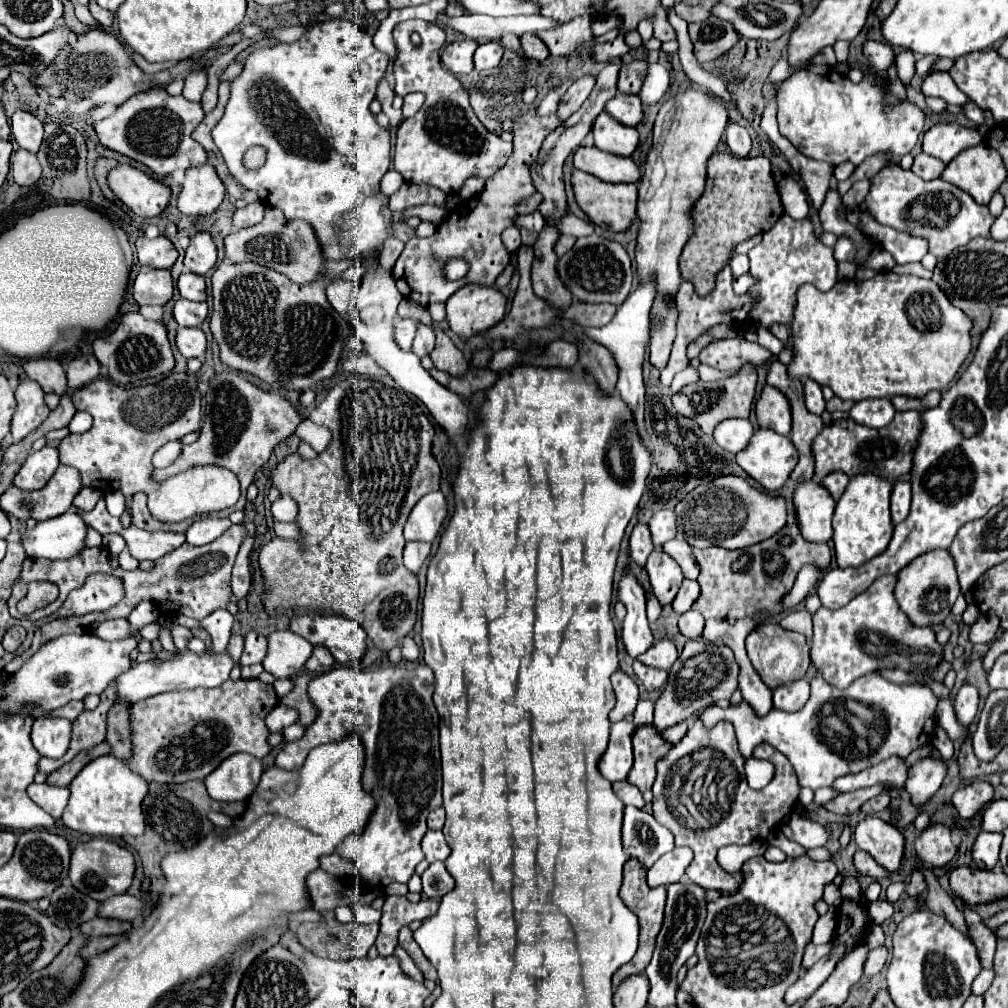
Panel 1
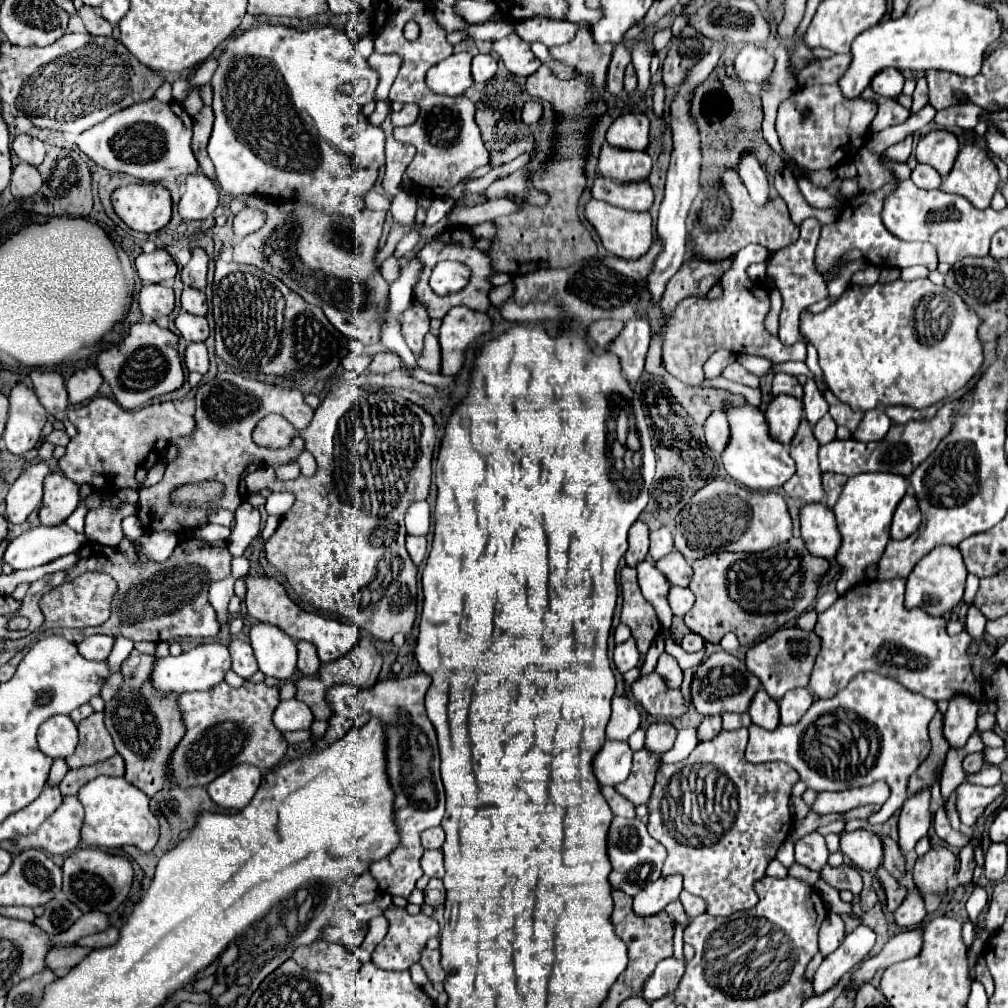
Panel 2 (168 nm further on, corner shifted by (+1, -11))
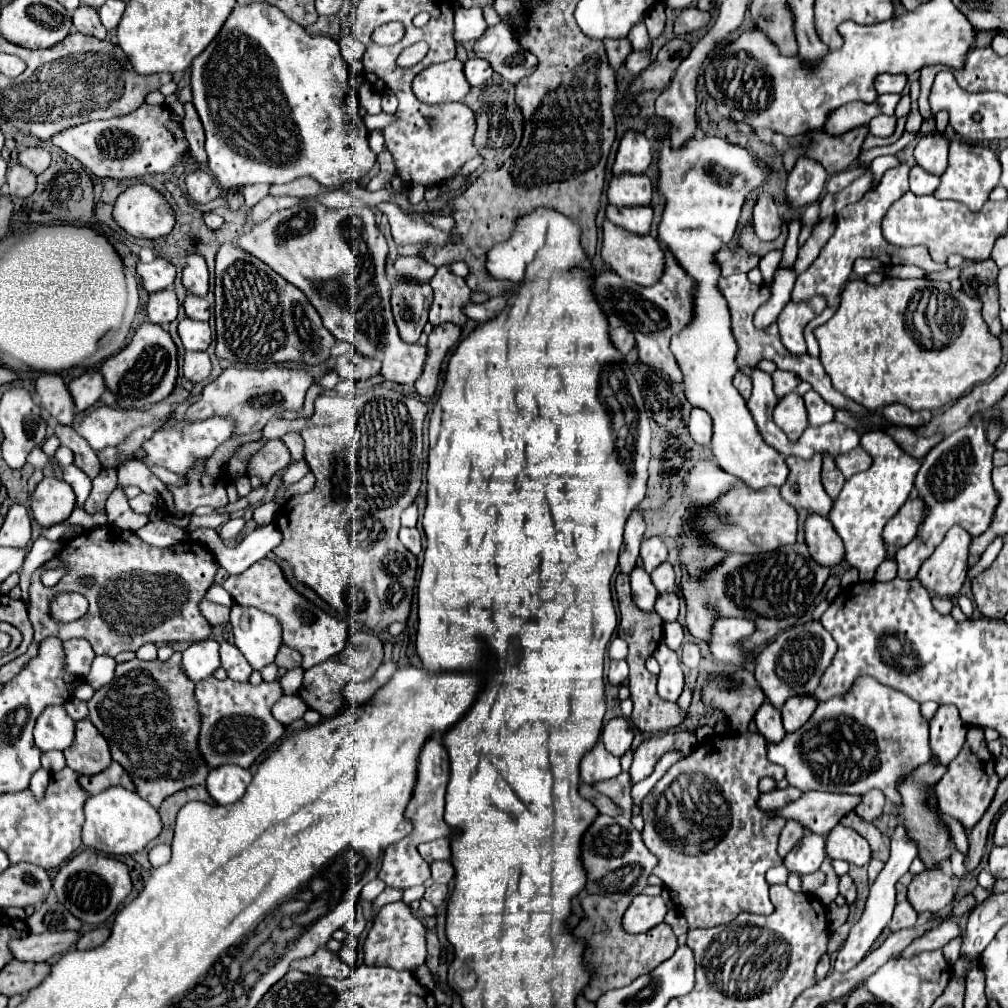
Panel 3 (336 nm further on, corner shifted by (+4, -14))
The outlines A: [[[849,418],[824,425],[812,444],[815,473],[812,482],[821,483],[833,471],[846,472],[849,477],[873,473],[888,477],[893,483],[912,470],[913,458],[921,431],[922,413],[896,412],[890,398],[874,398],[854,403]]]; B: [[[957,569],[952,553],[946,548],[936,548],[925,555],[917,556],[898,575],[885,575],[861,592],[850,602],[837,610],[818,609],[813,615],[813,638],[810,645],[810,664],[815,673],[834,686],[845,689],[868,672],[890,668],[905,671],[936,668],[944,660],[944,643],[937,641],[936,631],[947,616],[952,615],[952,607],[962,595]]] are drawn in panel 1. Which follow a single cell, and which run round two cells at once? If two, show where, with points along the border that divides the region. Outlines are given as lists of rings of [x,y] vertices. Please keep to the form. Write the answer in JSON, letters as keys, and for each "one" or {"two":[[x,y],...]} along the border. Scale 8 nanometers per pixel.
{"A":{"two":[[896,412],[887,424],[877,427],[864,425],[849,418]]},"B":{"two":[[897,575],[893,594],[898,607],[916,624],[921,626],[927,624],[936,628]]}}

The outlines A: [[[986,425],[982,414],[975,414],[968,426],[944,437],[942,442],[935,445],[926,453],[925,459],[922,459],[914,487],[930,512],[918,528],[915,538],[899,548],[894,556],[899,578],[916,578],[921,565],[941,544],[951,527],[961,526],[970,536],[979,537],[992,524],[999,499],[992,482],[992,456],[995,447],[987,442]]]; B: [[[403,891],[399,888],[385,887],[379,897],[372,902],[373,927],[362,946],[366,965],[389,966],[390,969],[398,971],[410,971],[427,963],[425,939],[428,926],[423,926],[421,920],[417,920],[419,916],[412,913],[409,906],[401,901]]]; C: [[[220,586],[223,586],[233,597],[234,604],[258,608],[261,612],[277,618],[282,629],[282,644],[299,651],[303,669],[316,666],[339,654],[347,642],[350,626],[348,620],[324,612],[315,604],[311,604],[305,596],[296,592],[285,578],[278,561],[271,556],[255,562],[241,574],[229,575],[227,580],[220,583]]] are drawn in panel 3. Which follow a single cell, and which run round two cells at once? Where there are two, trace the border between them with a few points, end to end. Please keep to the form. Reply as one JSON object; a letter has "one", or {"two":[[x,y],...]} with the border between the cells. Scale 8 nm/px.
{"A":"one","B":{"two":[[400,901],[395,900],[386,903],[375,915]]},"C":"one"}

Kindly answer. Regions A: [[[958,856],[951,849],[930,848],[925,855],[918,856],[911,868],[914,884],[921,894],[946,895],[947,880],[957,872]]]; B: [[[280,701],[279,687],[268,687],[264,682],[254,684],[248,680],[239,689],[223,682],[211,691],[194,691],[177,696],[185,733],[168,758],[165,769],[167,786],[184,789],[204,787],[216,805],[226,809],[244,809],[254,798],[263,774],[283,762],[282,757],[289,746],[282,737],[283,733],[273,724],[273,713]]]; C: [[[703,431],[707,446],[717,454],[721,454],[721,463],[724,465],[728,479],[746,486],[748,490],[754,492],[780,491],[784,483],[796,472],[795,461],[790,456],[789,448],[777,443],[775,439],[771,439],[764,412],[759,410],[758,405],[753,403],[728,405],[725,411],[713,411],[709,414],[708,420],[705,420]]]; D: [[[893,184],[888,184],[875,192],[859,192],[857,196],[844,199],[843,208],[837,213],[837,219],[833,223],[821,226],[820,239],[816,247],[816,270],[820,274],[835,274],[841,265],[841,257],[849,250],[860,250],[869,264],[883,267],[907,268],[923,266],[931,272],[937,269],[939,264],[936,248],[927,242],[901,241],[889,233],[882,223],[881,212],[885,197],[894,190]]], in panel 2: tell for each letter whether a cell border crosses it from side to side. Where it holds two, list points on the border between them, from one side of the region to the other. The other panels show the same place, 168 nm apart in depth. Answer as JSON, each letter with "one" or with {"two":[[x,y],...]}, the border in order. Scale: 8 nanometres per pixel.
{"A":"one","B":{"two":[[263,773],[255,765],[242,762],[216,776],[207,787]]},"C":{"two":[[725,411],[728,422],[728,441],[721,453]]},"D":"one"}

